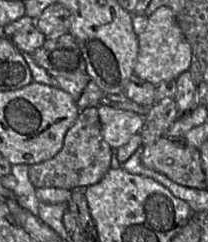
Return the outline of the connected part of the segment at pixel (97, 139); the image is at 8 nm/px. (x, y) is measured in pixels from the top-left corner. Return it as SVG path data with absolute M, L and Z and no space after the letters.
M85 108L66 132L61 150L51 159L29 166L29 180L35 188L56 187L72 190L79 186L90 186L101 180L111 167L121 167L116 163L114 149L102 135L98 109Z

